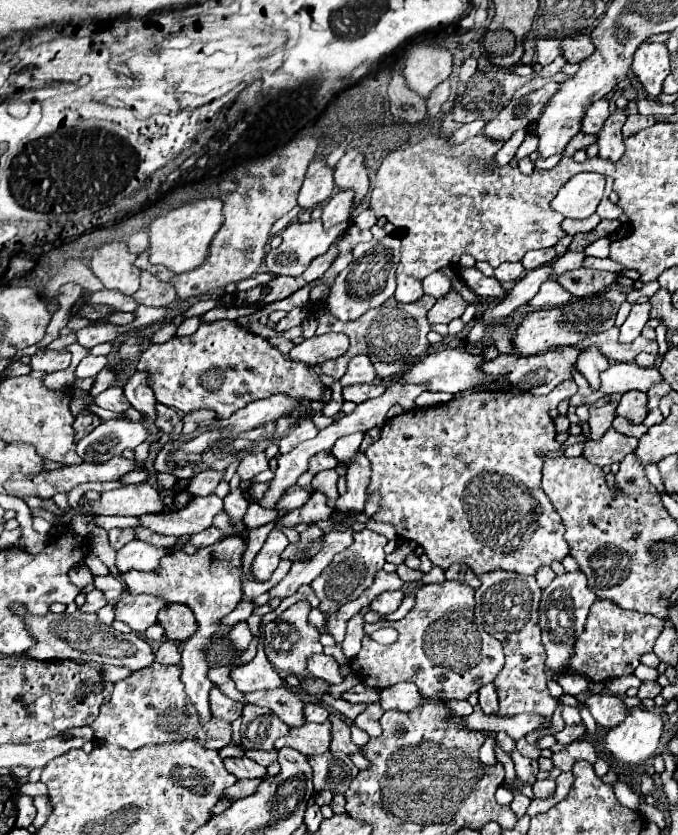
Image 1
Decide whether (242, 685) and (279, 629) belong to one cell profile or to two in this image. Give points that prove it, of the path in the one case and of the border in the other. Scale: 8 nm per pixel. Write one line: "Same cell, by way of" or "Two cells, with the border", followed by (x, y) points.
Two cells, with the border (264, 639), (263, 647), (265, 647), (267, 659), (280, 673), (280, 676), (283, 677)

